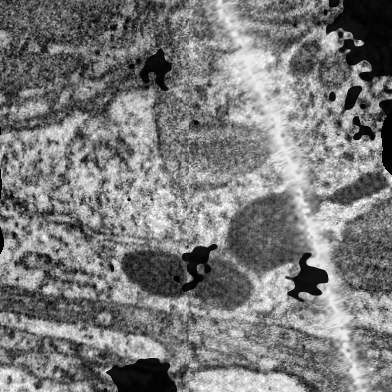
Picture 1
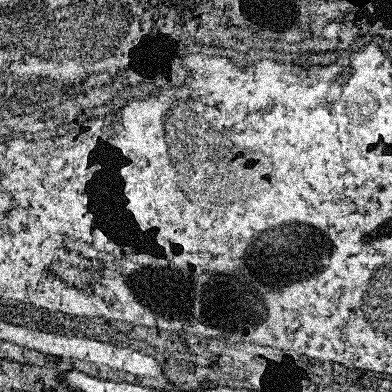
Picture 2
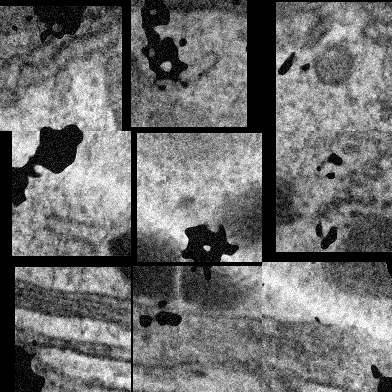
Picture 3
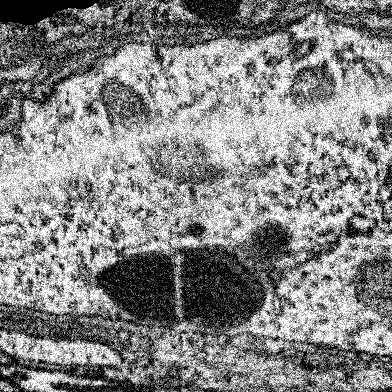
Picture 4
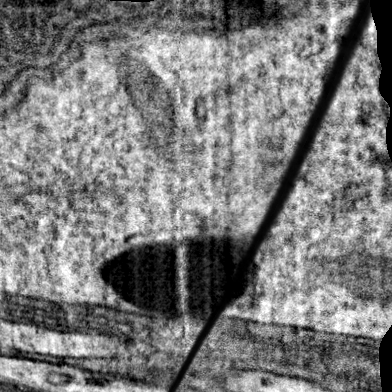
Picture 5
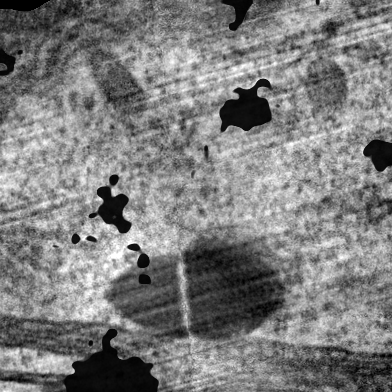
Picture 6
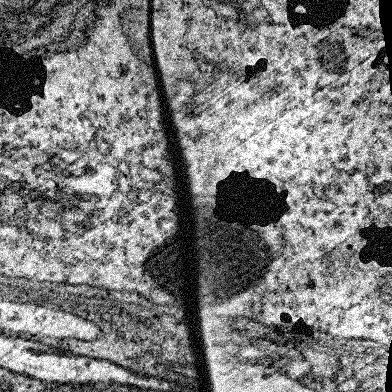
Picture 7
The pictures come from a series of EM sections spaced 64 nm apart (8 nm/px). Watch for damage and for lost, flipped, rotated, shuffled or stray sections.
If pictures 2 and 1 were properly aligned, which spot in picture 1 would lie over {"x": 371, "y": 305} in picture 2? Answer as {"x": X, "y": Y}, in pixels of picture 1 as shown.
{"x": 354, "y": 261}

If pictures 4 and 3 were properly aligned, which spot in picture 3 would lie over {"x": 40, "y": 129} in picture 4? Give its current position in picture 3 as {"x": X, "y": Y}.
{"x": 37, "y": 95}

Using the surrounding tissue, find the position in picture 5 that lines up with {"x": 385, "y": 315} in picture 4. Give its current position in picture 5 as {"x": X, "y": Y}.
{"x": 360, "y": 296}

